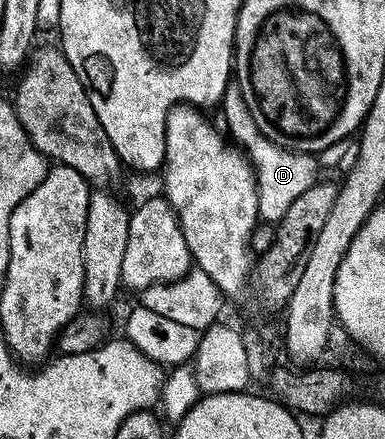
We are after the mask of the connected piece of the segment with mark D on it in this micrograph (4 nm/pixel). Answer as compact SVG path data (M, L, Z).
M231 81L222 94L220 112L226 118L225 130L229 138L244 152L247 159L250 160L254 176L258 182L258 213L265 222L277 224L278 220L288 213L292 201L304 193L313 183L319 182L318 163L313 154L303 153L300 151L291 151L272 142L256 125L244 97L240 93L237 82Z

